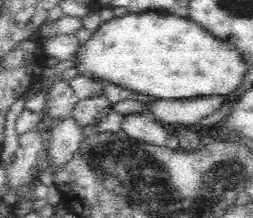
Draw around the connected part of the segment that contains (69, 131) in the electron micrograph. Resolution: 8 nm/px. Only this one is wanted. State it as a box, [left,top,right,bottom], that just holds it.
[46,114,83,165]

